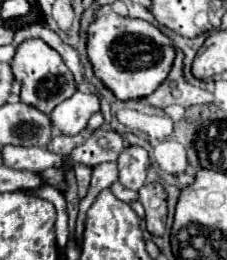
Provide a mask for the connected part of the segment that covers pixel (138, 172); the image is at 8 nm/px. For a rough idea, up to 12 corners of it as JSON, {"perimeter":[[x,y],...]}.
{"perimeter":[[126,147],[118,157],[120,183],[138,191],[146,181],[148,151]]}

